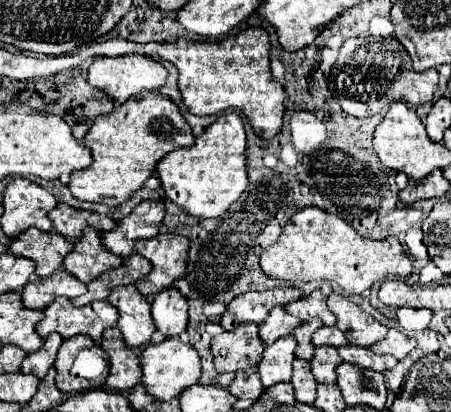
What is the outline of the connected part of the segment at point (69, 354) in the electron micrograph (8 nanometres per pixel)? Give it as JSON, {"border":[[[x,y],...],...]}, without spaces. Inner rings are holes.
{"border":[[[73,336],[63,340],[57,360],[55,384],[65,394],[81,394],[91,388],[101,388],[109,374],[109,358],[101,346],[95,346],[89,336]]]}

